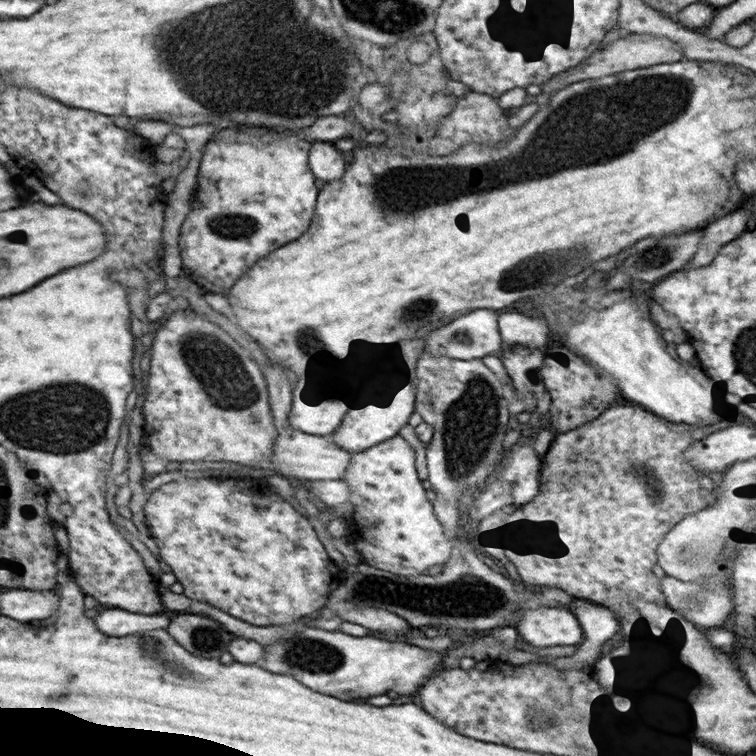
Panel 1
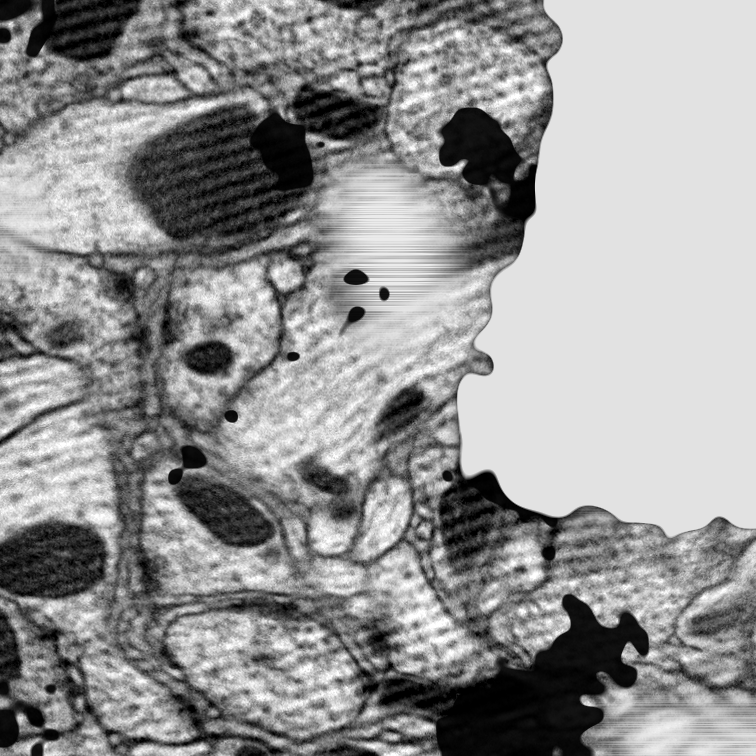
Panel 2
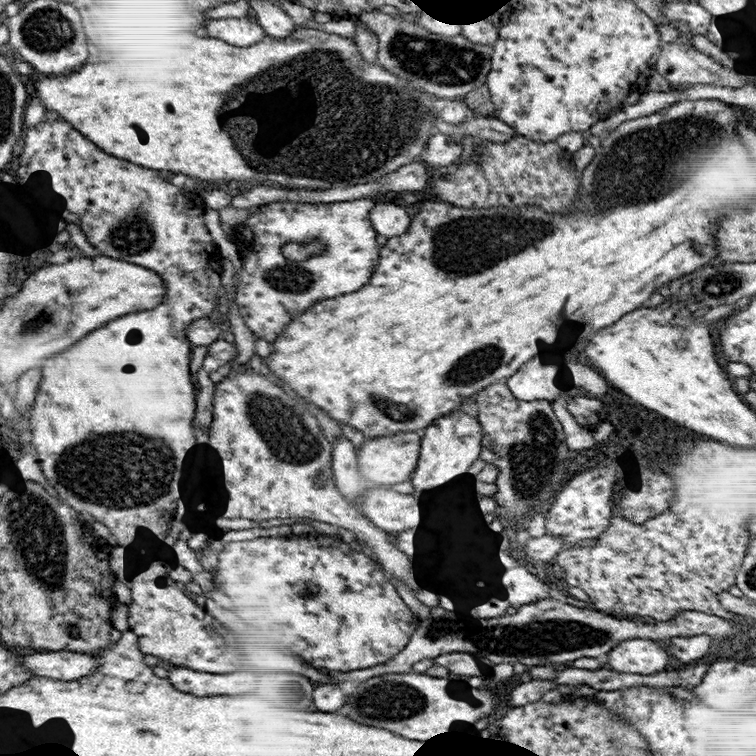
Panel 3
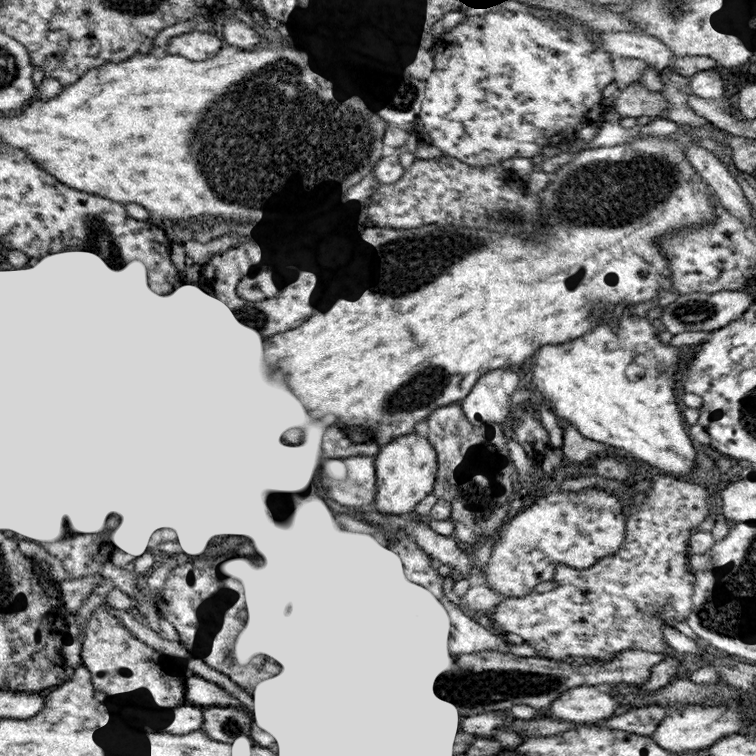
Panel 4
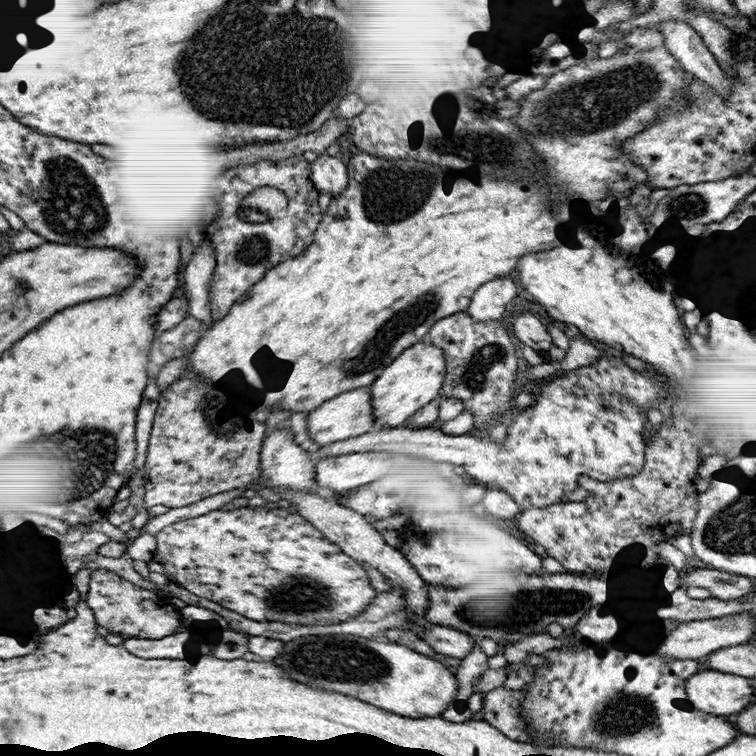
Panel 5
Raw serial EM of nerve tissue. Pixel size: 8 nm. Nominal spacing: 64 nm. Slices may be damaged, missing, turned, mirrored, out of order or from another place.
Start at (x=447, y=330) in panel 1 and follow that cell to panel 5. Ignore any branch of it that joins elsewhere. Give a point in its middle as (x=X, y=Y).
(x=491, y=301)

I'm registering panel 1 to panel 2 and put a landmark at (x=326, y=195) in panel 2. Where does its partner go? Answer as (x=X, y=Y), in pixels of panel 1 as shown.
(x=371, y=92)

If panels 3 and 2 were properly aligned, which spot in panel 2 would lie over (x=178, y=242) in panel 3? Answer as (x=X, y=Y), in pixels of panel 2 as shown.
(x=111, y=330)

